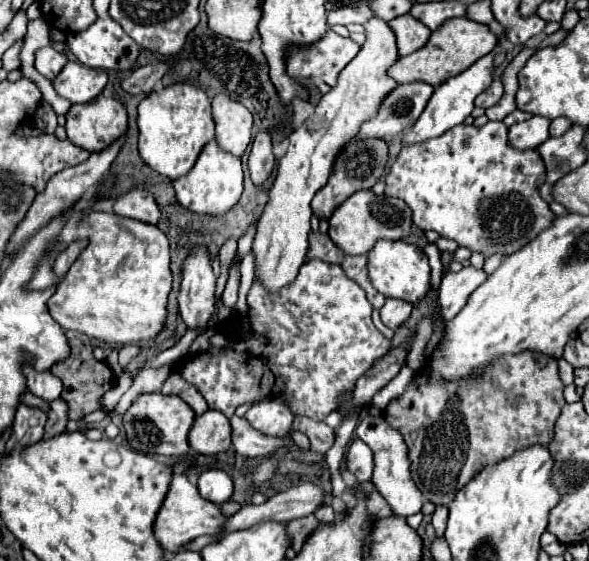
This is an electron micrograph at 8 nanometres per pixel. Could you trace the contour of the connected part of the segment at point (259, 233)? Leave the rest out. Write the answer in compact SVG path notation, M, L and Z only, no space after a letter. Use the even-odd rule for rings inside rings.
M373 17L365 23L365 33L367 41L361 45L357 57L339 73L337 85L321 97L315 113L289 135L289 149L277 165L277 177L269 191L263 215L257 221L251 249L255 253L255 281L263 283L271 293L291 283L303 265L307 233L311 229L311 199L327 183L335 155L351 137L355 137L355 131L359 131L367 119L375 117L379 103L383 103L389 91L397 87L387 75L387 67L399 59L393 31L383 19Z

